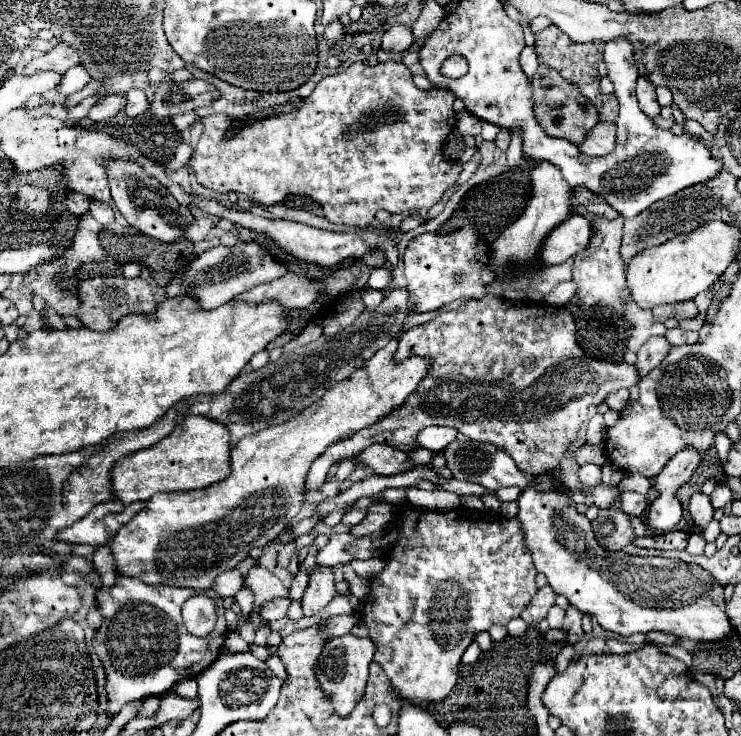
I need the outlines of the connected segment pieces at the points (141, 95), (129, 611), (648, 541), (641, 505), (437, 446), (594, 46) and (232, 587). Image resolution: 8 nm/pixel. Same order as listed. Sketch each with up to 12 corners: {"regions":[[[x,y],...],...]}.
{"regions":[[[129,90],[125,112],[131,118],[149,106],[145,92]],[[119,576],[97,590],[93,648],[109,716],[217,660],[227,634],[185,630],[193,588]],[[669,532],[653,538],[637,538],[641,548],[685,550],[687,532]],[[625,492],[621,510],[629,516],[645,516],[643,494]],[[429,426],[417,434],[421,448],[441,452],[455,438],[455,428]],[[557,26],[535,34],[539,64],[577,84],[615,122],[615,94],[599,88],[601,40],[577,44]],[[239,570],[217,576],[213,590],[221,598],[235,596],[245,586]]]}

